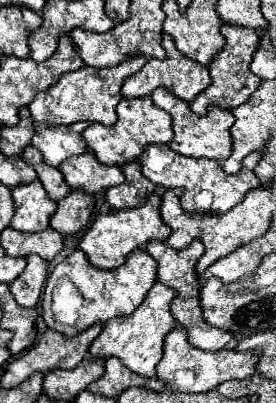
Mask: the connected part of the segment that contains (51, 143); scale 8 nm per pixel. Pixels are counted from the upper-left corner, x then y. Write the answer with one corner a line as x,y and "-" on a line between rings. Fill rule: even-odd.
34,122
36,134
32,144
42,152
48,166
58,168
66,158
84,154
88,150
82,132
89,125
89,122
77,122
68,126
50,126
46,122

